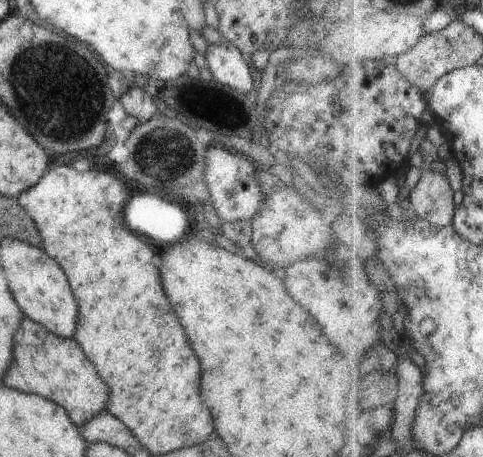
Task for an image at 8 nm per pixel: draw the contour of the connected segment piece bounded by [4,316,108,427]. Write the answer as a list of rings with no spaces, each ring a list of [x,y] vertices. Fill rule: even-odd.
[[[27,316],[22,317],[20,328],[14,334],[14,360],[4,374],[4,384],[53,400],[66,409],[78,427],[100,412],[108,400],[108,386],[96,374],[94,364],[84,356],[82,348],[70,338],[54,336],[51,330]]]

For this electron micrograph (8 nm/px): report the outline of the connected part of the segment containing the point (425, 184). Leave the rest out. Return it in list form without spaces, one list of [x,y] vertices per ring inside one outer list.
[[[425,166],[423,177],[412,191],[410,200],[417,214],[436,227],[444,228],[453,224],[457,214],[456,200],[446,172]]]

